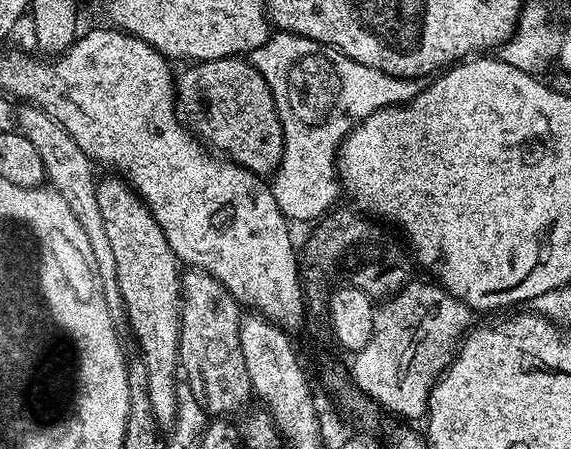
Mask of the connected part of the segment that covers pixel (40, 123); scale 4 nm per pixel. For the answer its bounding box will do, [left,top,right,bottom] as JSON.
[16,105,124,320]

